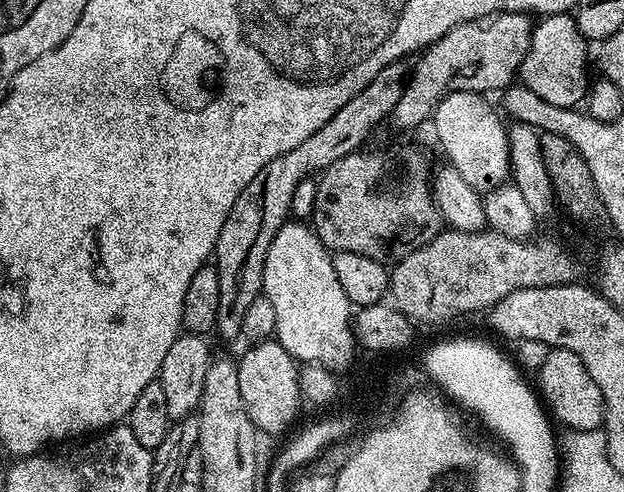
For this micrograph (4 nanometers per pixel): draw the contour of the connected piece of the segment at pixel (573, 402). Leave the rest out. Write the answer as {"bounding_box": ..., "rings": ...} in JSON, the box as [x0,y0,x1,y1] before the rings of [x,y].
{"bounding_box":[536,348,606,431],"rings":[[[551,348],[548,359],[544,359],[544,363],[538,368],[536,380],[538,380],[538,385],[536,381],[537,392],[549,416],[557,424],[559,421],[566,429],[579,429],[580,431],[603,428],[606,404],[600,395],[600,387],[596,387],[592,375],[588,375],[588,367],[580,363],[580,355],[572,355],[572,351],[567,349]]]}

